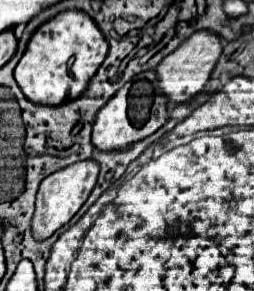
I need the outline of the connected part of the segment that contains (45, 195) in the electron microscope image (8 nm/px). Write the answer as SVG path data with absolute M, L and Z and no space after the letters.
M77 162L59 172L53 172L51 176L47 176L41 182L39 192L37 192L35 214L31 220L31 232L33 232L35 240L47 240L49 236L53 236L55 230L59 230L63 224L67 224L79 212L79 208L85 204L91 190L95 188L97 174L99 174L99 170L97 170L95 162Z

